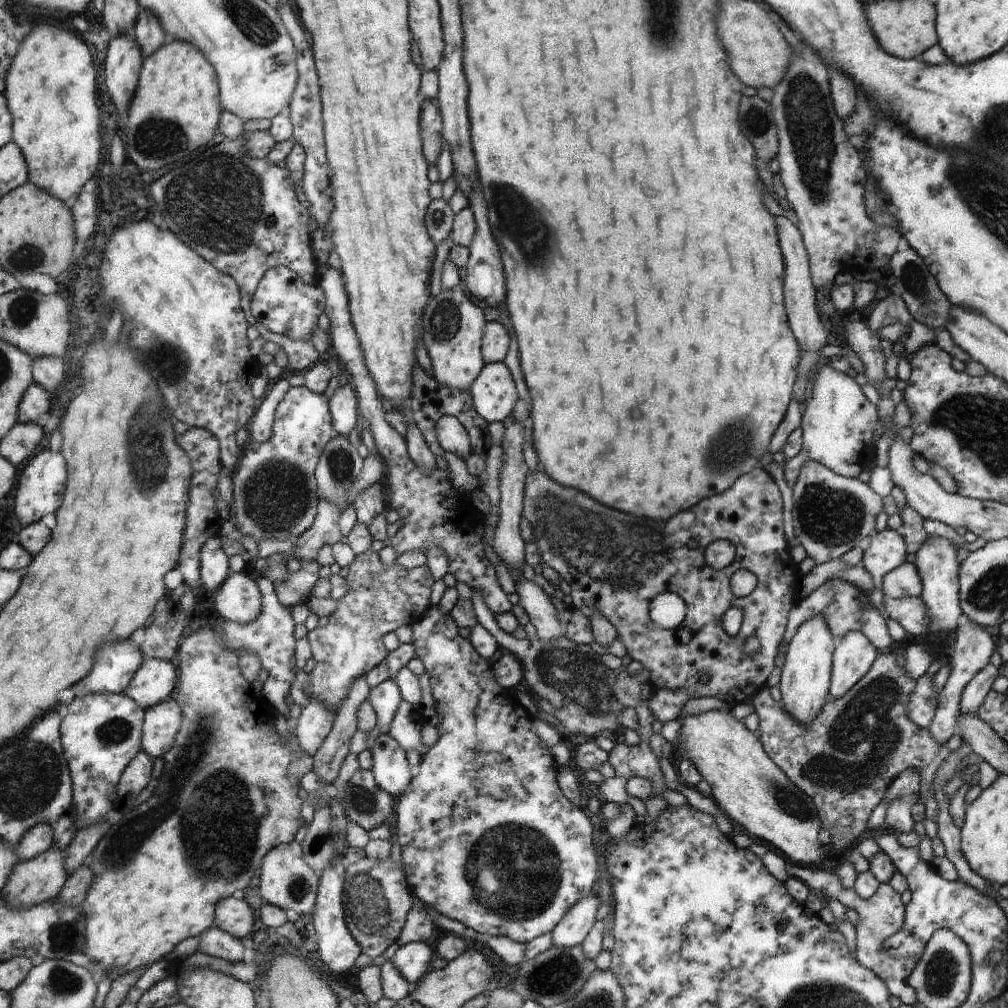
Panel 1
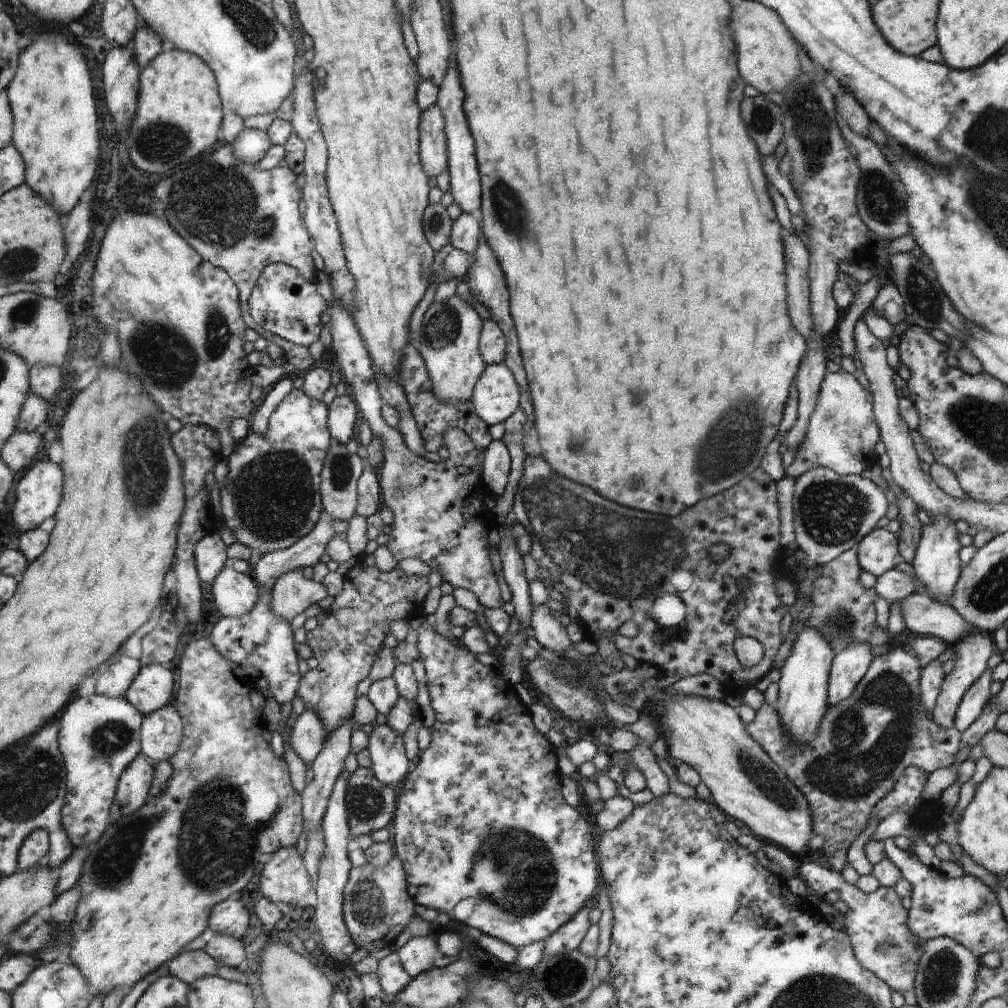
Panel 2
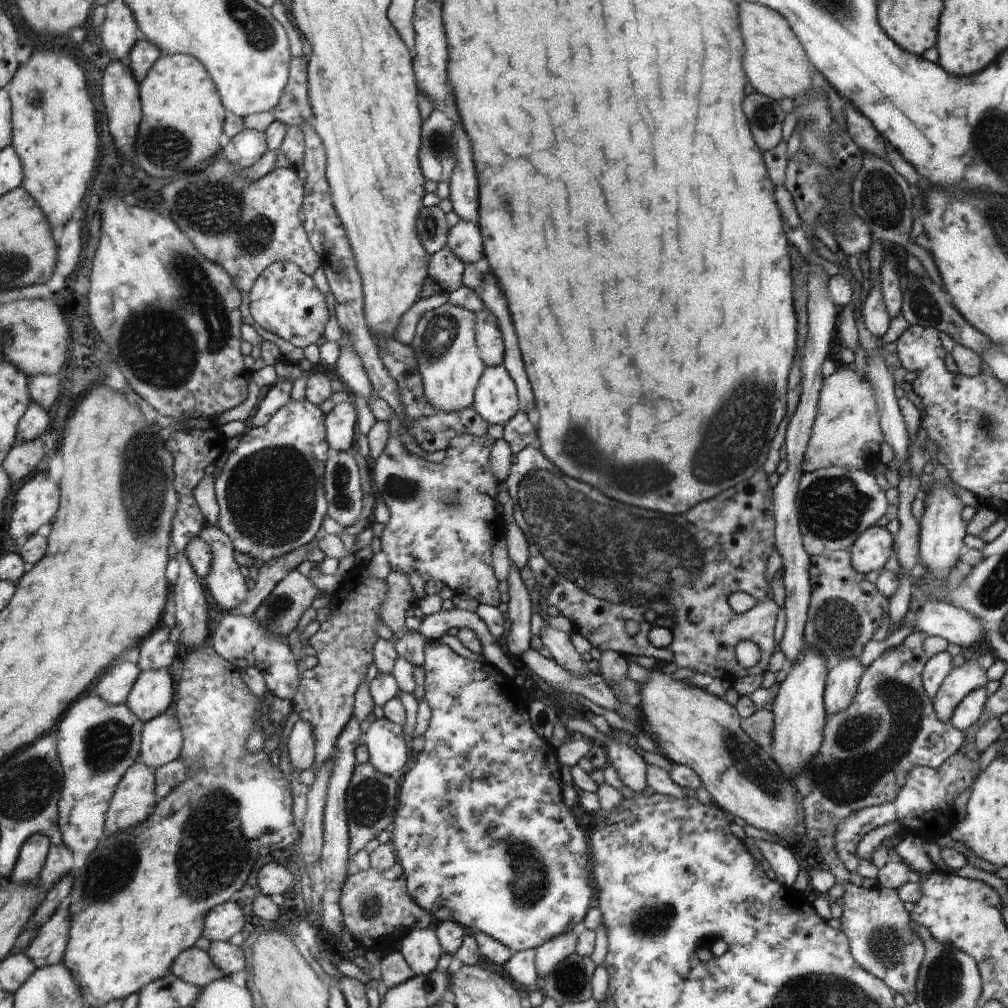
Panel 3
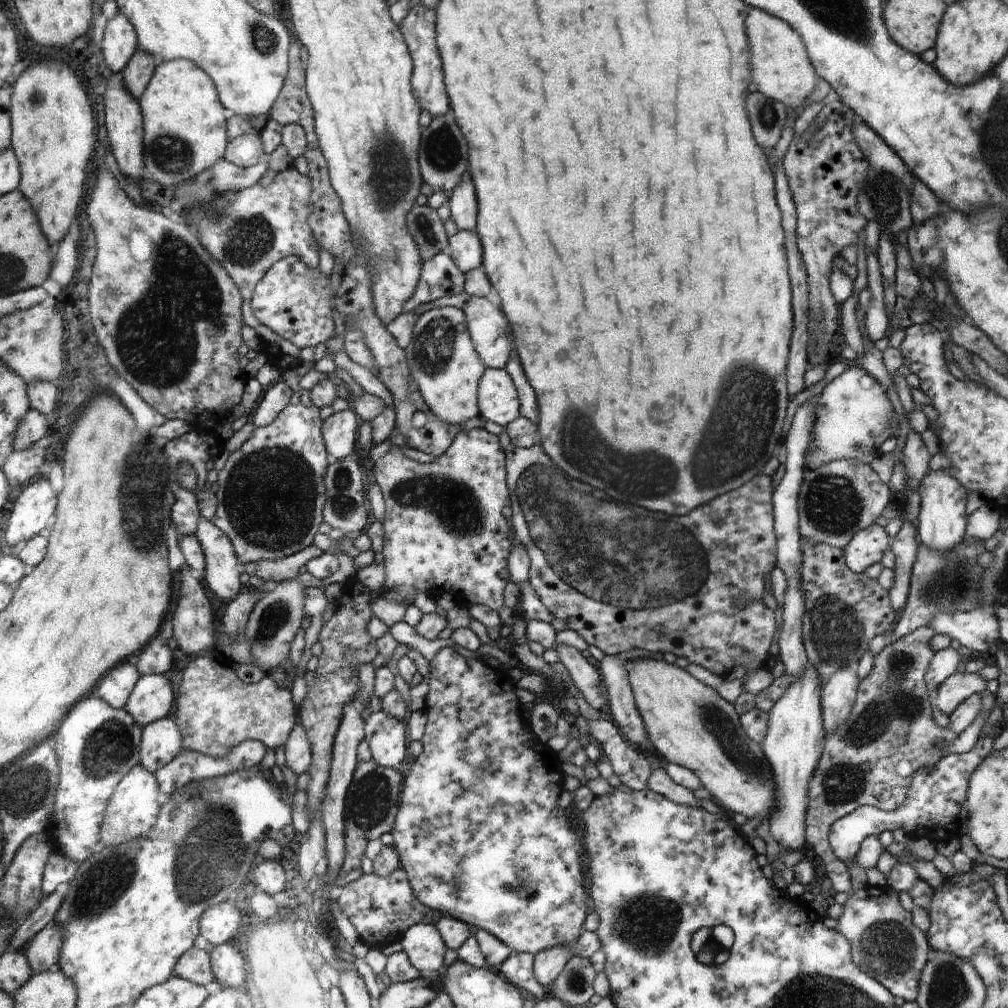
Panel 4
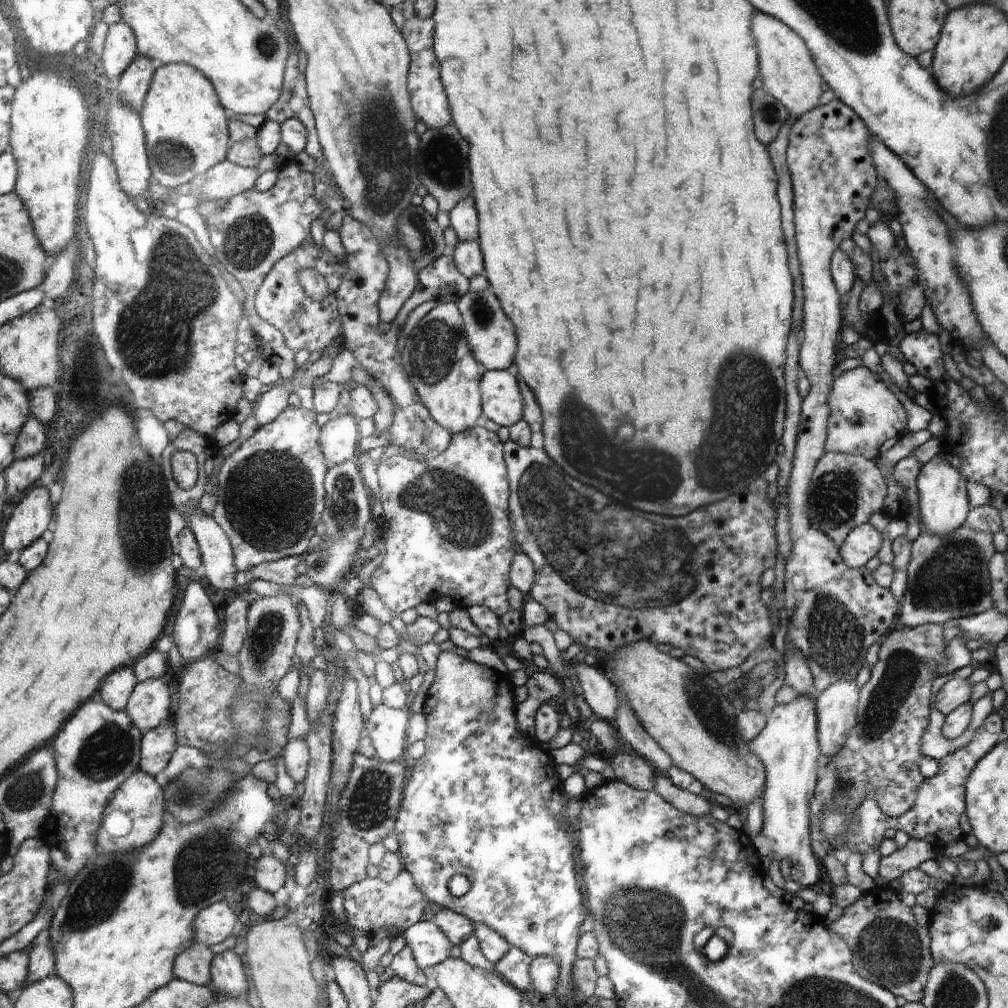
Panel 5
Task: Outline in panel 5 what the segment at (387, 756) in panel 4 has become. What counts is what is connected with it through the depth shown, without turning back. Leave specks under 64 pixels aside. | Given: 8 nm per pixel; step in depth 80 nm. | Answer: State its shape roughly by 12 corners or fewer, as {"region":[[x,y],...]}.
{"region":[[384,704],[372,710],[365,732],[375,757],[406,755],[411,711]]}

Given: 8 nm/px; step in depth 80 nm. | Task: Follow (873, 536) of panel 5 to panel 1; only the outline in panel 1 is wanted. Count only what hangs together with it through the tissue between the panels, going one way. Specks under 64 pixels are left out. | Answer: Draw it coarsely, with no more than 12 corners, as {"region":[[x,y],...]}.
{"region":[[882,525],[861,564],[882,590],[883,576],[906,560],[905,538]]}

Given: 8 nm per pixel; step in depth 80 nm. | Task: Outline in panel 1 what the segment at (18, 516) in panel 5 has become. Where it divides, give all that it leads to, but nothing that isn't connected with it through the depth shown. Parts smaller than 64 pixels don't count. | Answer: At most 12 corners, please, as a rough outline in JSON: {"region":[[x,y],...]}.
{"region":[[50,448],[21,469],[24,527],[62,508],[66,464]]}

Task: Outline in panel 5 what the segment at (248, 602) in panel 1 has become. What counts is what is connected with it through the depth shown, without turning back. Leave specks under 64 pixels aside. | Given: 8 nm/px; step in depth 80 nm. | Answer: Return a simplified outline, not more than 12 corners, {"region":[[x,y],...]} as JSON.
{"region":[[211,515],[186,518],[205,577],[230,597],[236,588],[229,536]]}

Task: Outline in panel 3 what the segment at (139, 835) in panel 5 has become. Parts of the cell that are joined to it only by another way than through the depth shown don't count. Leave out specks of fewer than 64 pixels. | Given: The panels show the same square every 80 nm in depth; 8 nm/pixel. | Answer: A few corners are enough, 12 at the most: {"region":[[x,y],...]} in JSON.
{"region":[[126,770],[110,803],[108,834],[136,827],[156,806],[154,774]]}

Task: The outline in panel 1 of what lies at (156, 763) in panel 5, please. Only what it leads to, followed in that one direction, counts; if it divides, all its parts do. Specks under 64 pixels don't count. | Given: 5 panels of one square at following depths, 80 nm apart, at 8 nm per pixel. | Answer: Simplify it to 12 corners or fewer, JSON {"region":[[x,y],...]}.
{"region":[[175,699],[146,711],[142,744],[168,754],[184,712]]}

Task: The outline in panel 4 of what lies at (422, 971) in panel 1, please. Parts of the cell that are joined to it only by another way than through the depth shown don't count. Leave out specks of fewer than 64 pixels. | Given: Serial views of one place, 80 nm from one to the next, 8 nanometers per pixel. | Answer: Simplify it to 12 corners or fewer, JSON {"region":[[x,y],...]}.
{"region":[[416,923],[402,935],[420,971],[444,964],[447,946],[435,923]]}

